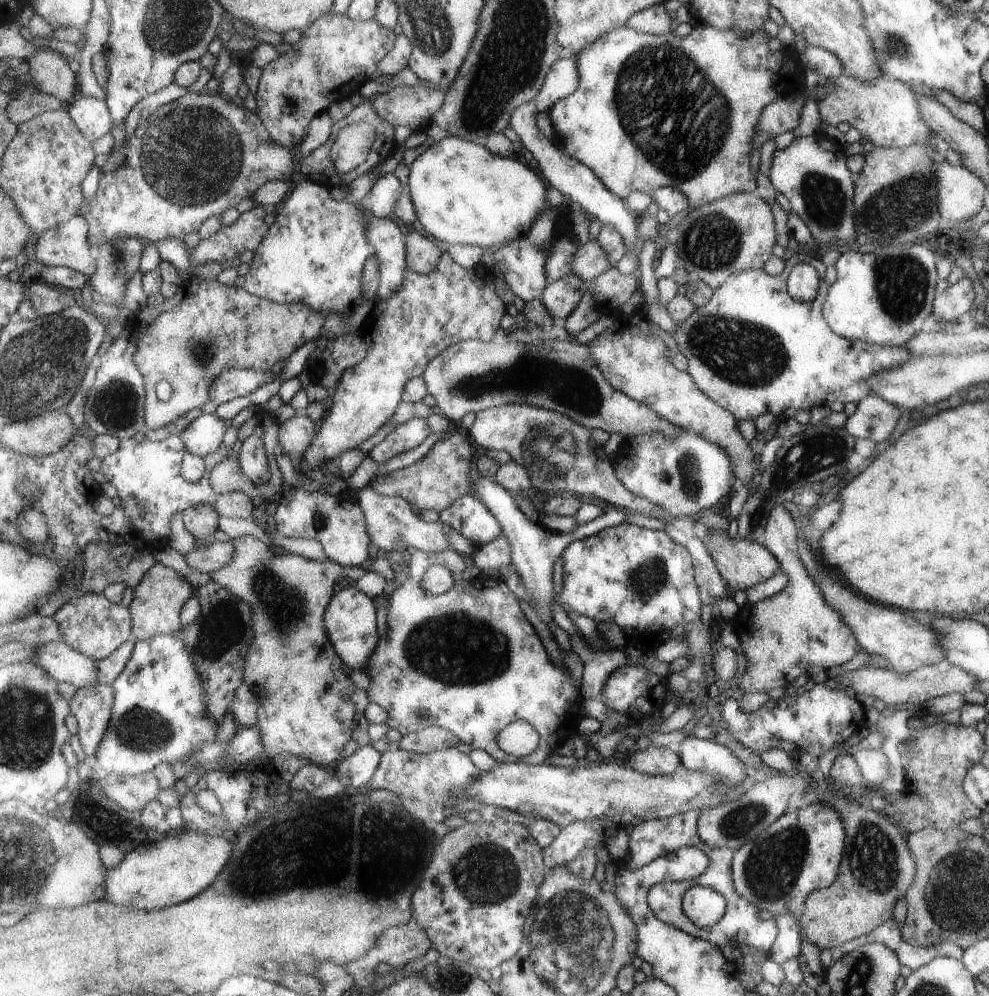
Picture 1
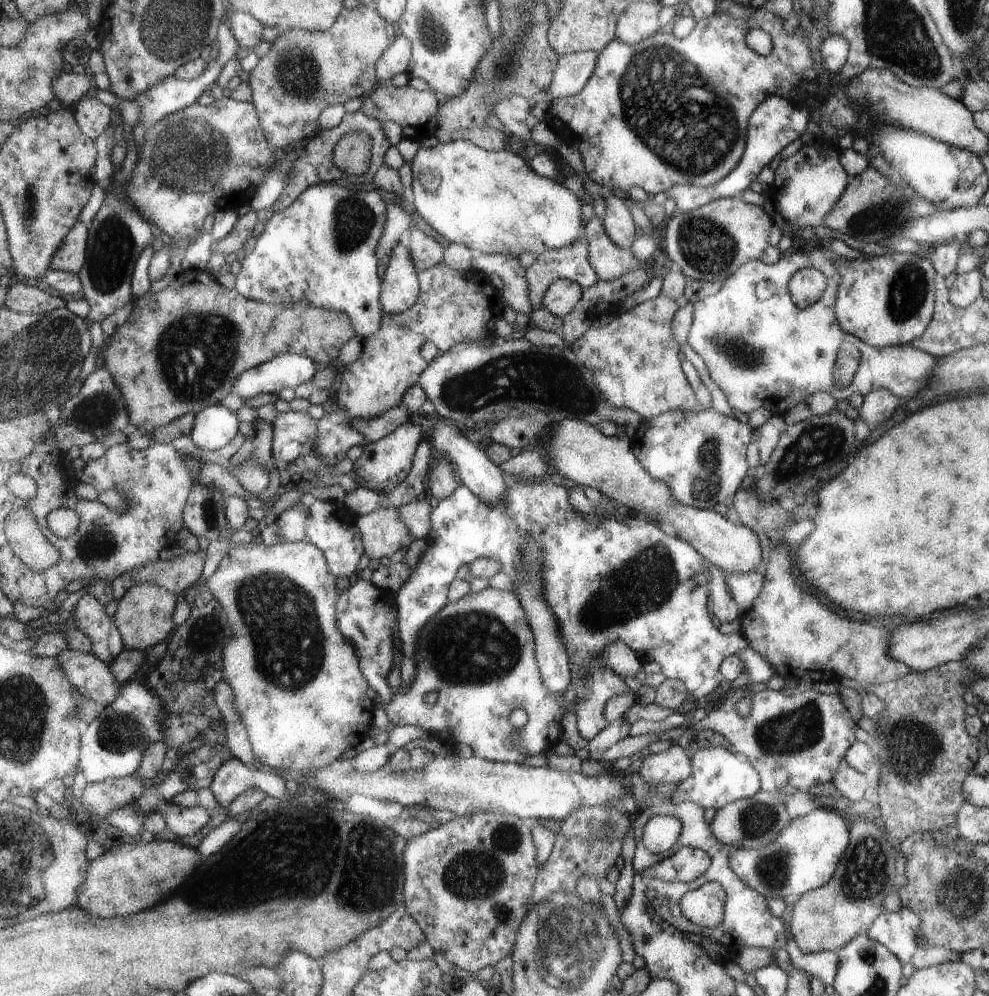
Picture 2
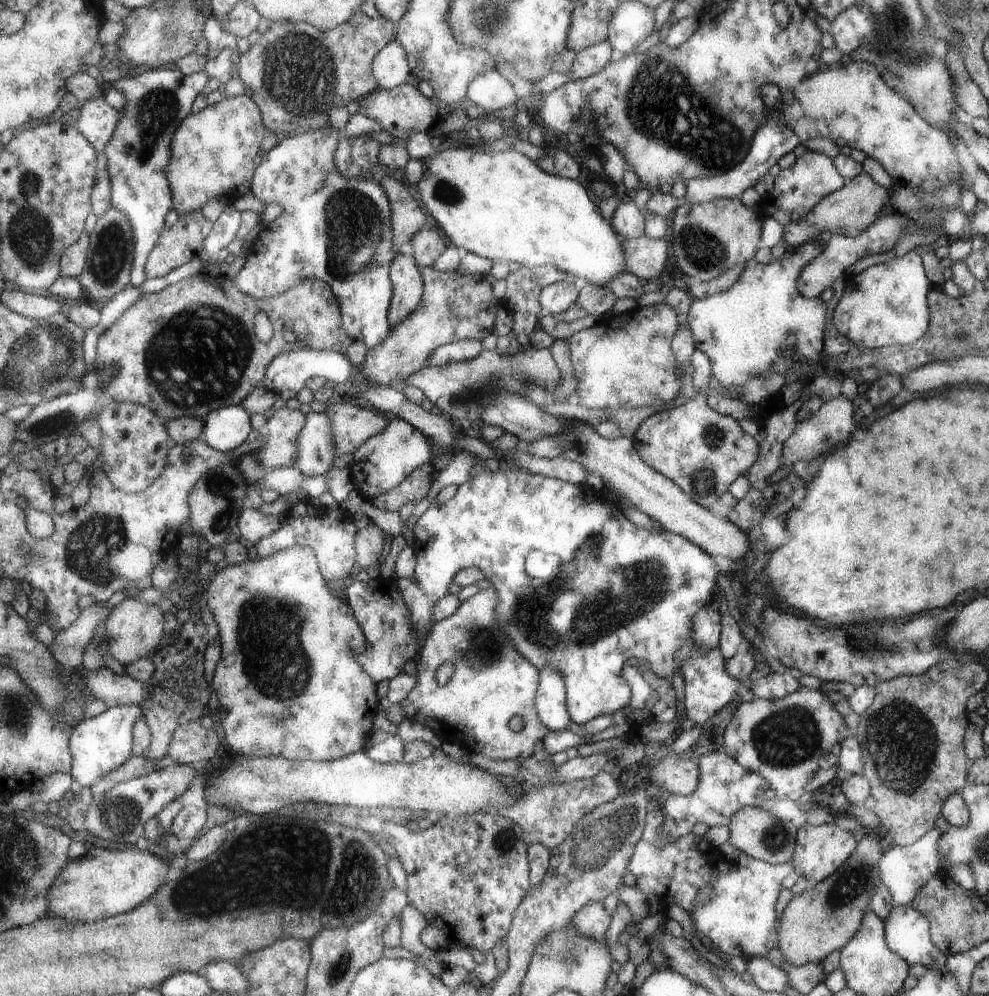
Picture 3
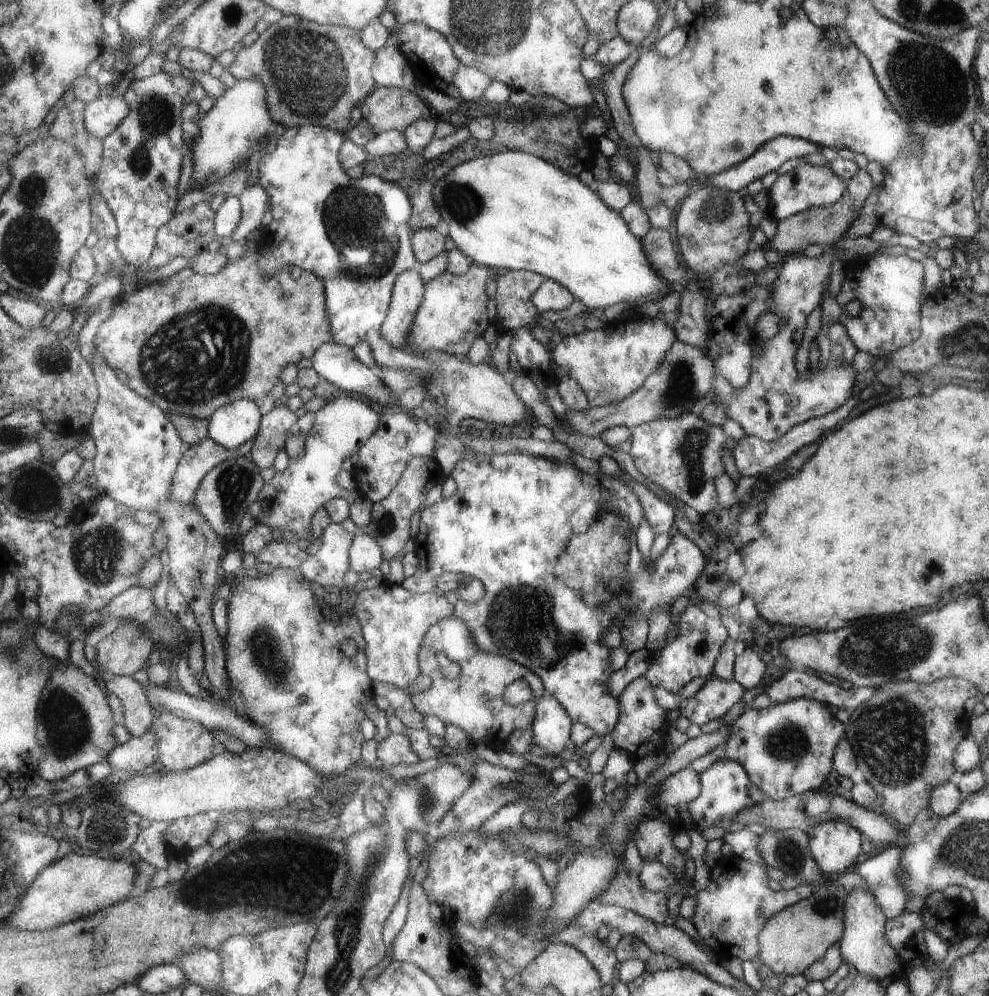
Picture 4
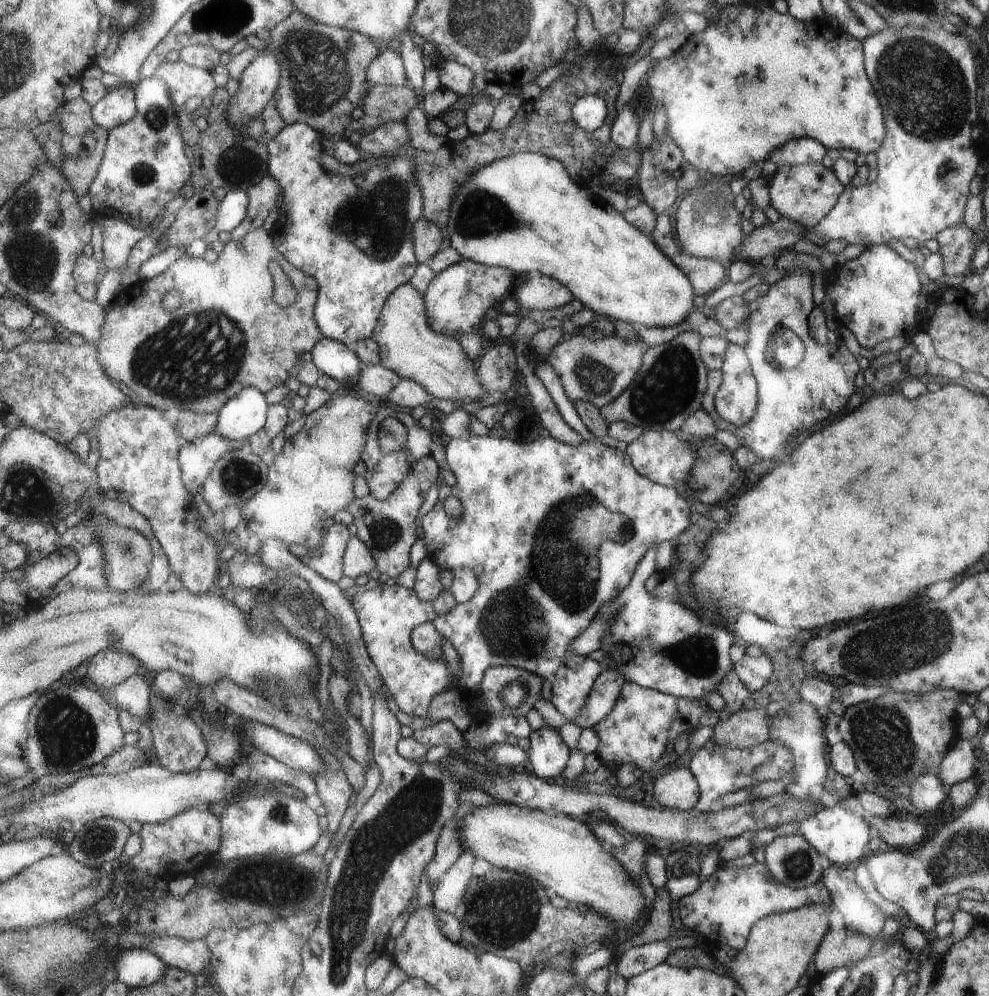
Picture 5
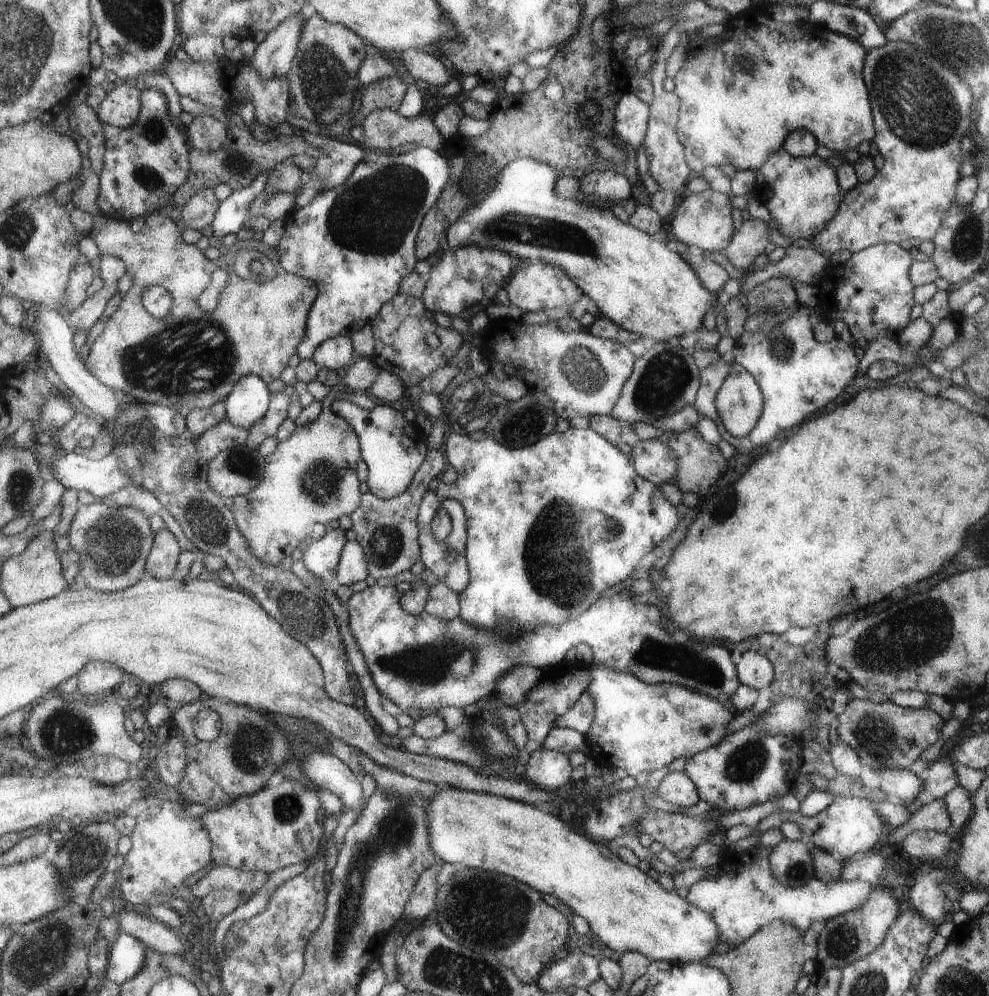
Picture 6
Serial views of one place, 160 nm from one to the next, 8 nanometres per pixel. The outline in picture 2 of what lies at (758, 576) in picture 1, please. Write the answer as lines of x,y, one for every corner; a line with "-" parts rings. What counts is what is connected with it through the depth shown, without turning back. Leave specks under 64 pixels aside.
560,418
559,424
555,427
554,435
548,443
548,472
549,477
557,473
565,478
569,478
573,483
584,487
595,487
603,494
609,496
611,500
625,505
629,509
642,512
649,518
657,522
670,534
678,537
687,544
692,545
701,555
704,561
717,567
725,573
748,573
755,572
757,564
761,562
761,551
756,534
745,525
737,522
732,523
725,516
715,513
711,509
698,509
677,502
671,495
668,486
657,480
641,464
638,456
634,453
631,444
631,437
627,434
623,438
605,436
595,425
575,419

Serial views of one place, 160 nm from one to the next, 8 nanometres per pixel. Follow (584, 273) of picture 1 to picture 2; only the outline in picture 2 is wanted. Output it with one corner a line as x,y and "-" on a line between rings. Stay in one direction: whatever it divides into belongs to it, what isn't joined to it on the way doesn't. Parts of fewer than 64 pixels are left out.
593,216
584,226
590,244
588,261
604,281
627,274
643,264
631,249
621,248
609,238
604,220

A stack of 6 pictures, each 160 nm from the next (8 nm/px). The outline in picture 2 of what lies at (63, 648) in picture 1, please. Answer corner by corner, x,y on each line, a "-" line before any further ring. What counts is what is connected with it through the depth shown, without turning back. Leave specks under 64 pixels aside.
67,648
56,659
70,684
85,698
101,706
115,700
121,684
114,680
110,665
96,654

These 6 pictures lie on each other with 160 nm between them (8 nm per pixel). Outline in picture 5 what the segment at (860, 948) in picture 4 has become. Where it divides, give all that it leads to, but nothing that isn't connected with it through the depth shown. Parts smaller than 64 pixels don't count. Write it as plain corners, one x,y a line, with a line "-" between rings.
827,863
819,876
819,882
829,892
831,908
841,914
843,926
874,941
881,936
885,917
875,904
867,902
865,894
855,886
855,868
856,864
853,863
848,866

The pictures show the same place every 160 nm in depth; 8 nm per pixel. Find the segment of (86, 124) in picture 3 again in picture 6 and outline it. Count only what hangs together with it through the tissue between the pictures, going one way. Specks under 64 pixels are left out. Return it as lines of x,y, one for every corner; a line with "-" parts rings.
123,82
114,90
109,90
107,98
103,100
98,110
98,118
104,124
111,124
120,128
131,128
141,116
143,108
142,87
138,82

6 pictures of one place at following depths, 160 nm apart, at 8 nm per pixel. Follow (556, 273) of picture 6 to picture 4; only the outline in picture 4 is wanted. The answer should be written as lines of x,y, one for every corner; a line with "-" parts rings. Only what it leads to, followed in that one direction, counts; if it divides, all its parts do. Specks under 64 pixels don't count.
547,279
532,296
535,306
542,314
547,311
563,312
573,304
577,297
559,281

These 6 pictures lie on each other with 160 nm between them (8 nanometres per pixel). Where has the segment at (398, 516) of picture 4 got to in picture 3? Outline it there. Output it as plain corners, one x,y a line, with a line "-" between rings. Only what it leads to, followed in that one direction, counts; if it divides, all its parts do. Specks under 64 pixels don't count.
426,462
421,467
402,482
398,487
391,489
389,492
377,495
372,499
372,503
379,509
385,512
398,511
405,504
419,501
426,498
429,490
434,486
434,480
437,478
437,470
432,462

